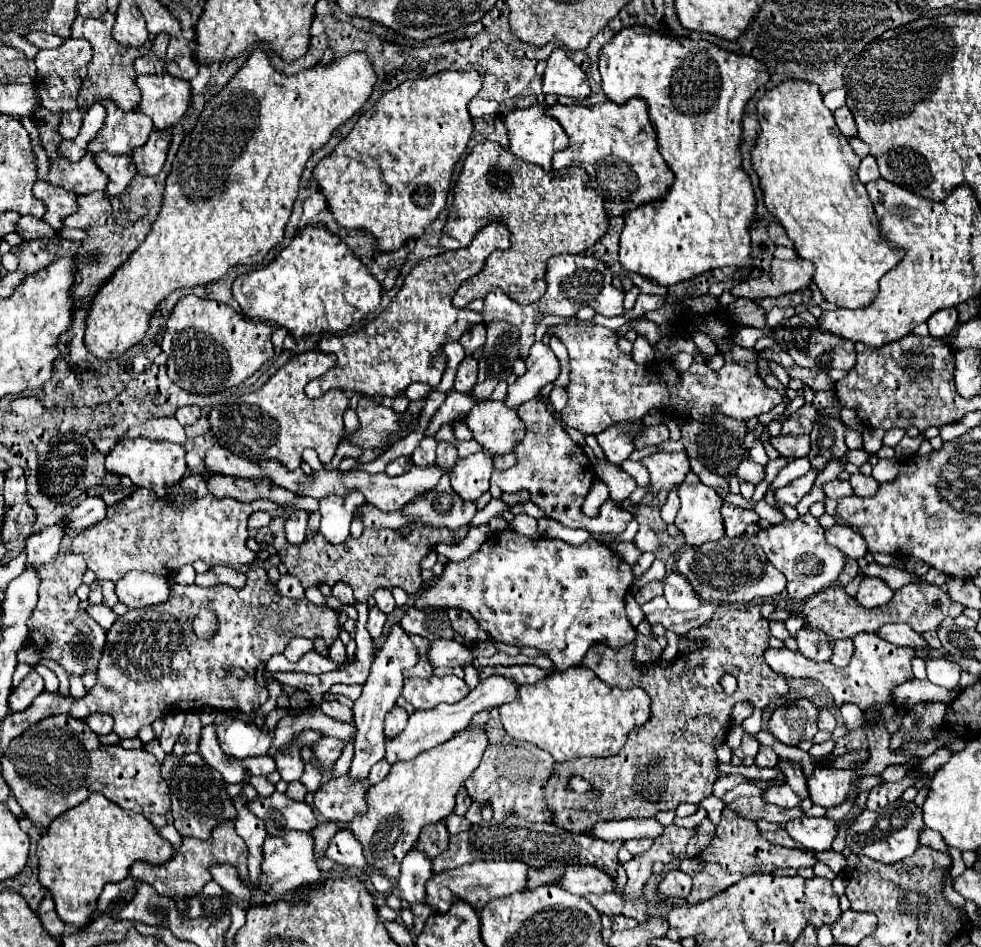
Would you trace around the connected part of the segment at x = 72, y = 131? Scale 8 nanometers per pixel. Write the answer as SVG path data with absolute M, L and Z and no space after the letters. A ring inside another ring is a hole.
M78 108L71 112L63 113L59 126L59 134L61 134L64 140L74 139L79 134L82 127L82 117L86 111L87 109ZM67 120L71 121L66 124Z

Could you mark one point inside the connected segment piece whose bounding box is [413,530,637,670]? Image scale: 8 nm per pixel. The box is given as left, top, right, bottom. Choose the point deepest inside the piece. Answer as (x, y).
(561, 599)

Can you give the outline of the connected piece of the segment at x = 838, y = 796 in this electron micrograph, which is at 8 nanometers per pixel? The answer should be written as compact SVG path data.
M869 760L869 764L855 768L855 770L835 770L835 768L817 768L809 778L809 796L813 804L819 804L823 808L835 808L847 800L847 792L851 788L851 782L855 776L873 776L875 772L881 772L885 766L879 762L875 764Z

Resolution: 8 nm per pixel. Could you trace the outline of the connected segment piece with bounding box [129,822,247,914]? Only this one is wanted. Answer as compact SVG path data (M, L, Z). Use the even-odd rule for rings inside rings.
M225 822L219 828L213 830L213 840L197 840L197 838L183 838L183 844L179 848L179 852L173 854L173 860L169 860L163 866L151 866L151 864L143 864L143 862L135 862L131 866L131 876L147 882L155 888L155 892L159 896L167 896L171 898L179 912L183 914L187 908L187 900L195 894L199 894L203 890L203 886L207 882L211 882L211 864L231 864L233 868L237 868L239 878L247 878L247 846L243 842L243 838L235 832L233 822Z

